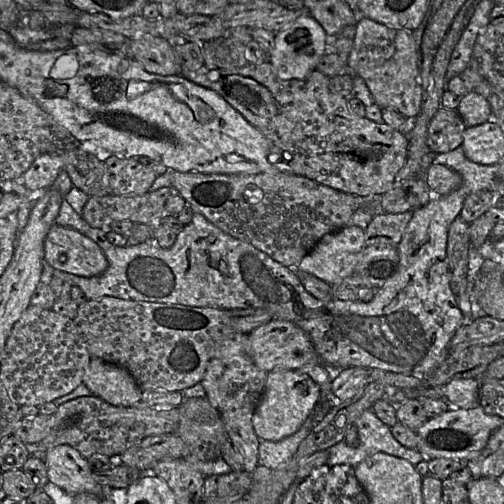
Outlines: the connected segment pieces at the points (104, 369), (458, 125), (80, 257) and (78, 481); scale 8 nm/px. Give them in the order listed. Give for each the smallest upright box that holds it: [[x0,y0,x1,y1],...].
[[82,357,142,407],[427,107,466,153],[44,223,108,277],[42,445,110,497]]

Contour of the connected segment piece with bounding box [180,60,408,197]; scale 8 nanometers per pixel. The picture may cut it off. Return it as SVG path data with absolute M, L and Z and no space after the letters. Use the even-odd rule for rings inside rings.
M269 60L260 63L260 64L251 64L248 63L246 66L238 69L220 69L220 68L208 68L203 65L202 67L196 70L182 70L181 74L188 80L192 81L195 84L209 88L217 92L223 99L225 99L233 108L235 108L241 115L255 128L257 128L266 138L271 142L271 152L268 154L268 161L277 169L286 171L292 174L300 175L311 180L314 180L320 184L329 186L331 188L354 194L361 197L380 197L384 194L393 184L397 173L403 167L407 159L408 153L408 137L403 134L401 131L393 129L384 122L377 123L371 121L366 117L360 117L354 114L349 106L348 99L339 94L333 93L329 89L329 80L330 77L323 74L318 70L313 70L311 73L304 79L290 79L283 80L281 79L276 70L273 68Z

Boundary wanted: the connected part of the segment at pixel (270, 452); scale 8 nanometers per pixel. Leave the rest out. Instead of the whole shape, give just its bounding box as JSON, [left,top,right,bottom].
[258,410,313,469]

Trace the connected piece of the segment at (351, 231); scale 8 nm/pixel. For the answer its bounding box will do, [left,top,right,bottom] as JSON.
[296,225,365,285]

